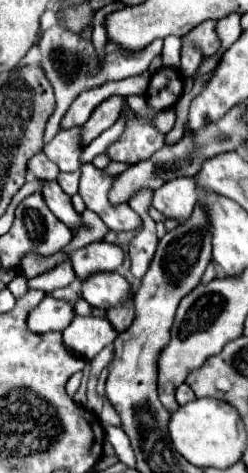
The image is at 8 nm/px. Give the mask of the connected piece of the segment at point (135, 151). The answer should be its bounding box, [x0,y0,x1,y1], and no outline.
[106,105,164,163]

